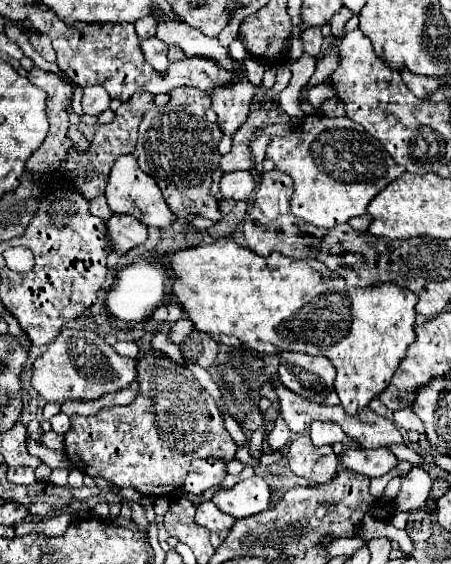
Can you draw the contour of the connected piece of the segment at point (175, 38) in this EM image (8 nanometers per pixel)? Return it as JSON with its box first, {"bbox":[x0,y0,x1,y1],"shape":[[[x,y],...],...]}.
{"bbox":[157,16,237,70],"shape":[[[165,16],[165,20],[157,28],[157,38],[163,38],[167,46],[179,46],[183,48],[185,56],[203,54],[207,58],[215,58],[219,66],[225,66],[225,70],[237,70],[229,58],[229,50],[223,48],[217,38],[209,38],[197,28],[191,28],[189,24],[175,22]]]}

